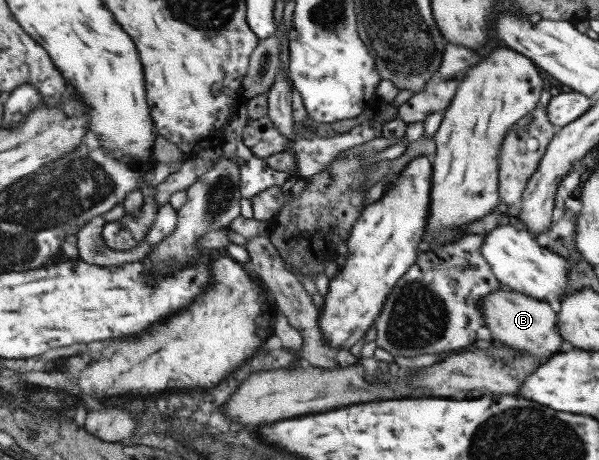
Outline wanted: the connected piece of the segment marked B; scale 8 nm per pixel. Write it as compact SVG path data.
M503 286L502 289L482 297L482 310L486 318L486 327L491 331L492 338L514 349L540 358L544 358L544 352L546 352L546 358L548 358L552 352L558 350L562 342L556 328L557 316L554 316L554 310L550 310L546 301L540 301Z

